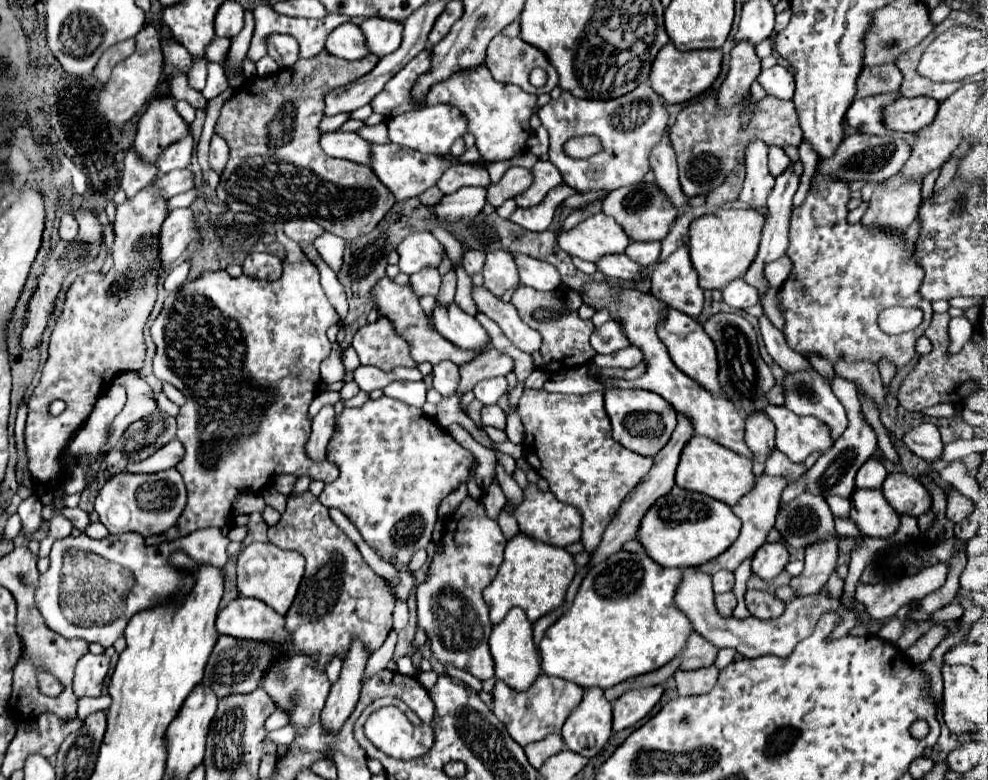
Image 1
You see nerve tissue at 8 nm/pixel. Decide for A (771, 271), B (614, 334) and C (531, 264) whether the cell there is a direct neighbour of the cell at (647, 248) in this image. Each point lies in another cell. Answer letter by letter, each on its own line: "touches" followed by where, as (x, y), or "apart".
A: apart
B: apart
C: apart

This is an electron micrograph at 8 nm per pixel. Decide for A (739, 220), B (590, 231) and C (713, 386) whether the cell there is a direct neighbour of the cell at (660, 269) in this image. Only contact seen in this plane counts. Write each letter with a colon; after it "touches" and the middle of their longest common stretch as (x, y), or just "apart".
A: touches (693, 267)
B: apart
C: touches (682, 312)

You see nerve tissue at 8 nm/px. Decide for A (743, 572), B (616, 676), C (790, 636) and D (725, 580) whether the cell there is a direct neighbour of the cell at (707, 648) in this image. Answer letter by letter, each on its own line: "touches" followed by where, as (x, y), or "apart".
A: apart
B: touches (686, 643)
C: touches (706, 639)
D: apart

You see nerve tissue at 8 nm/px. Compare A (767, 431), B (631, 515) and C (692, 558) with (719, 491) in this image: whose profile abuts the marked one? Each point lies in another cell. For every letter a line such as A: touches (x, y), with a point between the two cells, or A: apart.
A: touches (752, 469)
B: touches (679, 458)
C: touches (705, 494)

